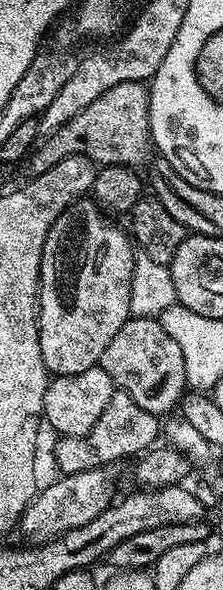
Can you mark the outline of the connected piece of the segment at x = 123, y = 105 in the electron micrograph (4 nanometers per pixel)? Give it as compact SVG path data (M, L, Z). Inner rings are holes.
M122 82L118 86L110 86L106 94L94 98L86 110L74 114L70 122L66 122L53 136L41 139L27 157L29 173L32 176L41 176L50 171L58 162L71 156L84 156L97 166L105 164L121 164L127 168L143 169L149 163L154 152L152 131L150 130L150 102L148 101L149 85L144 82Z

